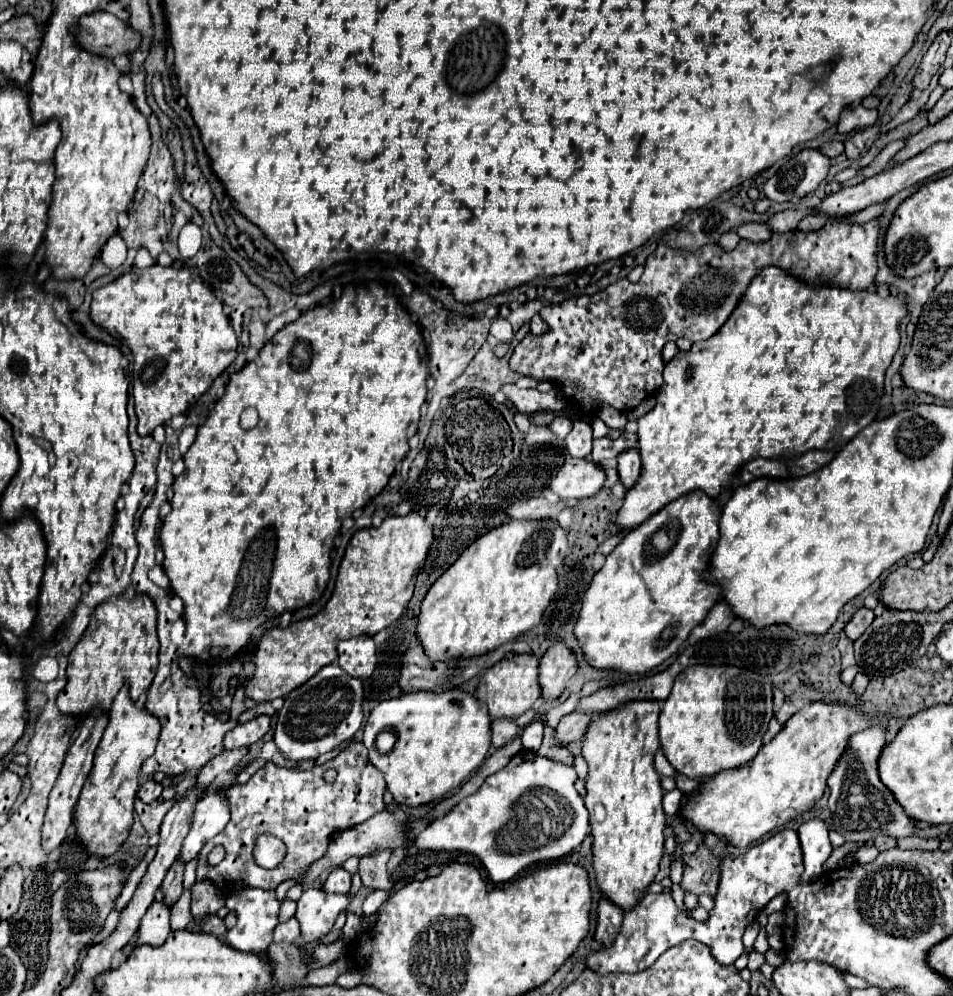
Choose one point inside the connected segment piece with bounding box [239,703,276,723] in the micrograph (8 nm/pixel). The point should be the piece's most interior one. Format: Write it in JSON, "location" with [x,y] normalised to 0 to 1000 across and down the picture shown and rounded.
{"location":[279,711]}

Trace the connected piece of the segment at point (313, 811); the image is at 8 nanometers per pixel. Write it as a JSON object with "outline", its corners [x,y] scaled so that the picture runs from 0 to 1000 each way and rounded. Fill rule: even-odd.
{"outline":[[[378,744],[365,746],[353,760],[344,762],[342,764],[342,772],[340,772],[340,768],[327,770],[325,774],[296,772],[296,770],[290,770],[285,764],[281,764],[275,772],[271,772],[262,780],[260,786],[256,786],[256,788],[243,788],[241,794],[237,794],[239,806],[241,806],[241,814],[243,814],[241,826],[237,828],[237,832],[233,836],[229,836],[225,842],[220,842],[214,848],[214,852],[210,854],[210,864],[208,864],[208,870],[206,870],[208,883],[220,883],[233,895],[248,895],[248,893],[256,893],[256,891],[290,893],[296,885],[300,885],[300,883],[313,883],[317,877],[321,877],[323,870],[342,856],[346,838],[350,834],[361,834],[361,832],[367,832],[371,828],[378,828],[380,824],[388,822],[390,818],[395,818],[395,816],[399,816],[403,812],[401,798],[403,798],[405,786],[401,782],[401,776],[388,766],[386,754],[384,754],[384,750]],[[342,772],[353,772],[355,780],[353,780],[350,786],[342,786],[338,782],[338,778],[340,778]],[[273,838],[288,838],[288,840],[296,842],[298,848],[300,848],[300,860],[288,872],[273,870],[267,864],[267,860],[264,860],[264,852],[267,852],[269,842]],[[225,848],[233,848],[237,852],[235,864],[231,868],[227,868],[227,870],[218,868],[218,862],[216,862],[218,856],[225,852]]]}

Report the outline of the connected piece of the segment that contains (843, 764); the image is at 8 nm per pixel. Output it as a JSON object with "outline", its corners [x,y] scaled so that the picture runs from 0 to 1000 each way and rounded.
{"outline":[[[913,730],[898,736],[892,742],[892,748],[884,758],[879,770],[869,782],[869,790],[871,790],[869,806],[873,814],[873,830],[881,838],[886,838],[888,844],[896,844],[905,848],[923,838],[944,842],[944,840],[959,840],[963,836],[961,826],[953,822],[949,810],[940,806],[938,798],[923,784],[921,762],[925,758],[928,748],[930,748],[930,734],[925,730]]]}

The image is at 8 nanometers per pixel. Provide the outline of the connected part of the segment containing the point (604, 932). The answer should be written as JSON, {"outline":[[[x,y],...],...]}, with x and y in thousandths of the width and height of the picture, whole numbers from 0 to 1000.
{"outline":[[[632,901],[630,909],[627,909],[627,929],[625,929],[625,941],[634,951],[638,951],[644,945],[644,939],[648,939],[651,931],[653,931],[653,923],[655,923],[655,915],[640,907],[640,903]]]}

